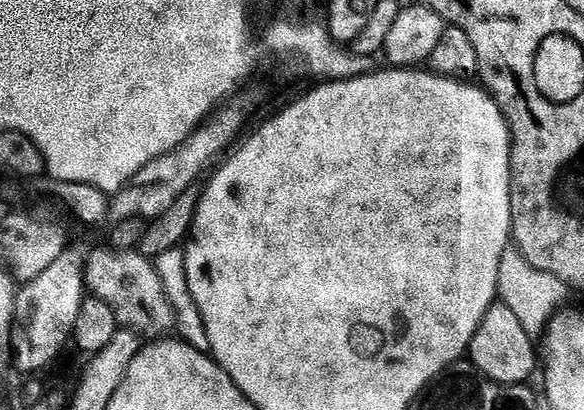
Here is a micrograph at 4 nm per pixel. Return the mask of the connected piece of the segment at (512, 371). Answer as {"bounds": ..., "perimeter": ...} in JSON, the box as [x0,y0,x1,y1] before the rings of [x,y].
{"bounds":[466,302,536,385],"perimeter":[[[497,302],[490,306],[490,310],[486,310],[486,318],[482,318],[466,356],[488,380],[499,384],[527,385],[528,379],[536,372],[536,348],[532,344],[535,344],[533,336],[526,334],[514,310]]]}

